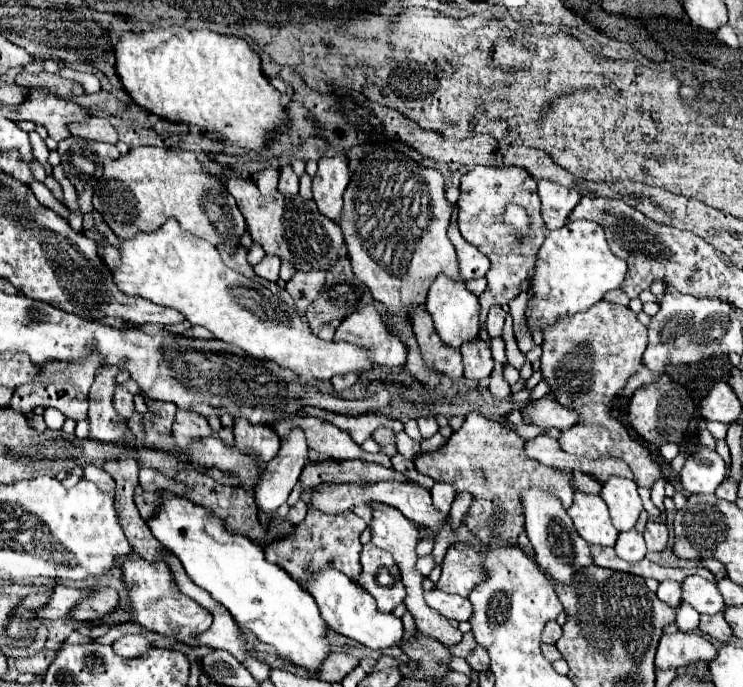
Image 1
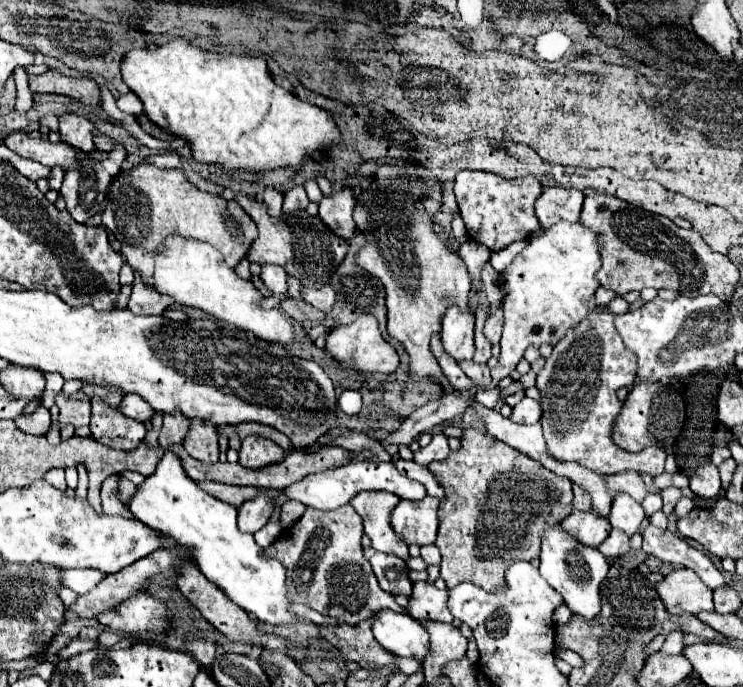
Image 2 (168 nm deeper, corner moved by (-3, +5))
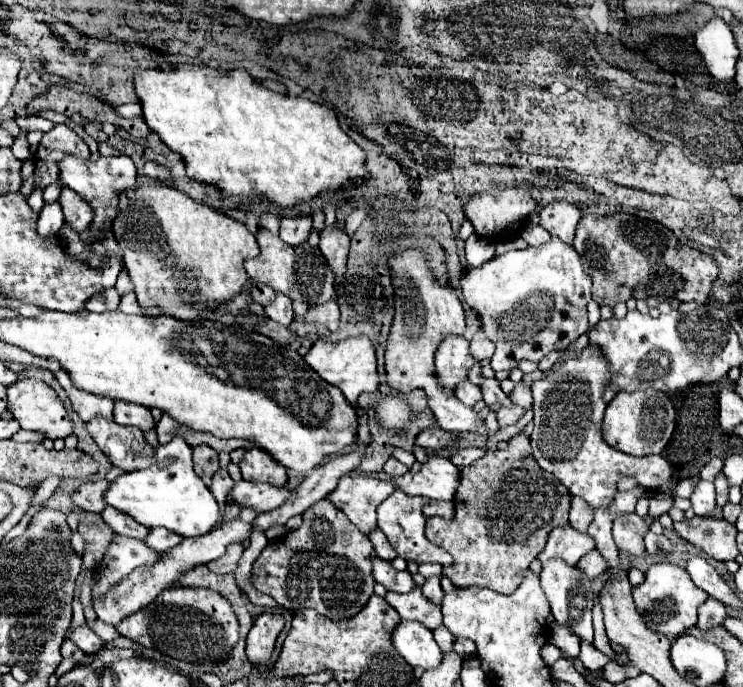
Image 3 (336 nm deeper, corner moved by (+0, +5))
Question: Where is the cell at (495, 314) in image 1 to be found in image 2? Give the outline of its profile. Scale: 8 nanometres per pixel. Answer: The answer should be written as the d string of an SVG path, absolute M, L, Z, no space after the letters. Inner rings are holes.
M497 309L497 311L493 311L493 313L489 315L489 319L487 319L487 323L485 323L485 335L487 335L489 343L493 343L493 345L499 343L501 331L503 331L503 311Z

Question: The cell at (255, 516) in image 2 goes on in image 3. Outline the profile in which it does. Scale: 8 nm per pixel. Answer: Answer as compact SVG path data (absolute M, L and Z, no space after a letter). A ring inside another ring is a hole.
M234 519L230 523L222 523L220 527L210 531L210 535L186 537L180 545L170 549L162 557L162 561L154 563L152 571L150 569L136 569L136 571L132 571L128 577L124 577L120 583L116 583L100 601L96 601L94 603L94 611L96 611L98 619L102 619L108 625L118 625L124 617L140 611L150 601L154 601L160 591L172 587L182 573L194 569L196 565L206 565L206 563L210 563L210 561L214 561L218 557L222 557L230 543L242 543L244 539L248 539L248 535L250 535L250 525L240 521L240 519Z

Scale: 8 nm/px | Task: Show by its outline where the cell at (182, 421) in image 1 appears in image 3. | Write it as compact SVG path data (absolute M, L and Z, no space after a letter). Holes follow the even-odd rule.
M206 445L194 447L194 469L206 487L210 487L210 479L218 471L218 453Z

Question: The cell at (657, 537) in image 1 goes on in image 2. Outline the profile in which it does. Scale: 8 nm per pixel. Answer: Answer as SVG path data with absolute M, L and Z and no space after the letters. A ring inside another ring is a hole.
M649 525L643 531L643 551L671 565L693 569L701 577L701 581L711 589L725 585L723 575L709 561L709 557L703 551L689 547L681 537L673 535L669 529Z

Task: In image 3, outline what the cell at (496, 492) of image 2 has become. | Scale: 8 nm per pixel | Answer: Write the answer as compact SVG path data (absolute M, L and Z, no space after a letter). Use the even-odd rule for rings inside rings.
M516 435L510 439L510 447L496 453L486 453L482 459L460 469L460 485L454 495L456 517L452 521L432 517L426 523L426 539L446 549L454 557L454 567L442 573L452 579L456 587L488 587L498 593L514 593L522 583L524 571L544 549L546 539L554 527L568 523L570 493L554 475L542 471L530 453L530 439L526 435Z

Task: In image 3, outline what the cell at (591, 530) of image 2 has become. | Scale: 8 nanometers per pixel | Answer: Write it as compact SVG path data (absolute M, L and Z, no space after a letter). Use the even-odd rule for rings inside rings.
M564 525L550 533L544 551L536 559L540 563L546 563L548 559L562 559L568 565L576 565L592 549L594 539L588 533L578 533L570 525Z

